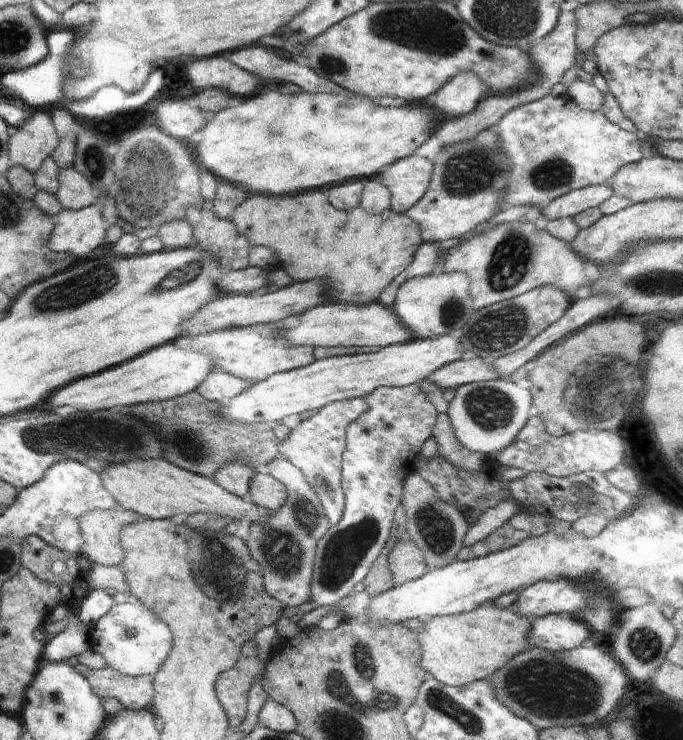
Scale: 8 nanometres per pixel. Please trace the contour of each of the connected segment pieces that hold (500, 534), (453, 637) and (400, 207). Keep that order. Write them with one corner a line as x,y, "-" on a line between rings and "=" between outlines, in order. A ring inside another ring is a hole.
504,524
494,536
486,537
483,541
478,541
478,544
468,545
466,548
463,548
457,558
460,558
460,561
465,561
488,555
494,551
501,551
513,547
528,535
530,533
514,529
512,526
=
490,603
482,605
482,608
478,607
469,613
450,615
446,618
431,618
425,624
424,631
420,633
426,633
428,636
426,636
424,642
422,642
421,634
419,638
423,650
421,665
428,672
431,672
436,677
436,680
453,687
462,688
474,681
488,681
499,668
508,664
518,653
532,648
532,646
529,646
532,622
514,612
512,607
500,609
496,608
493,603
=
422,156
397,160
384,168
382,182
390,191
390,210
404,214
428,190
433,163

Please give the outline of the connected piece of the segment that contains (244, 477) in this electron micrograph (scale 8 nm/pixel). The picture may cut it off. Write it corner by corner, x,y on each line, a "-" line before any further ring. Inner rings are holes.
229,463
228,465
223,465
221,469
218,469
214,473
213,478
224,490
232,492
232,494
250,502
249,486
255,473
256,471
254,469
251,469
245,464

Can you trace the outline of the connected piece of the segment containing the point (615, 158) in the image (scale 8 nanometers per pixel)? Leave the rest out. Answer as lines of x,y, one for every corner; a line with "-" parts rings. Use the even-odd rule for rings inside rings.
568,94
561,95
559,97
548,95
532,102
525,102
516,108
507,112
492,128
499,138
499,150
500,154
504,156
506,164
508,164
508,182
507,190
505,195
507,200
503,201
503,208
508,206
528,206
533,207
534,205
544,205
557,199
559,196
566,194
574,189
581,189
592,185
606,185
608,179
614,176
615,172
618,172
620,168
625,167
629,164
637,163
644,158
654,156
654,153
648,152
640,142
638,138
638,132
630,132
622,130
619,126
616,126
613,122
610,122
600,111
585,111
582,110
569,96

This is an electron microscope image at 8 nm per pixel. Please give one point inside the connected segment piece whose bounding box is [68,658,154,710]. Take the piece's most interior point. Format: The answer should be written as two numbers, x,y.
134,693

